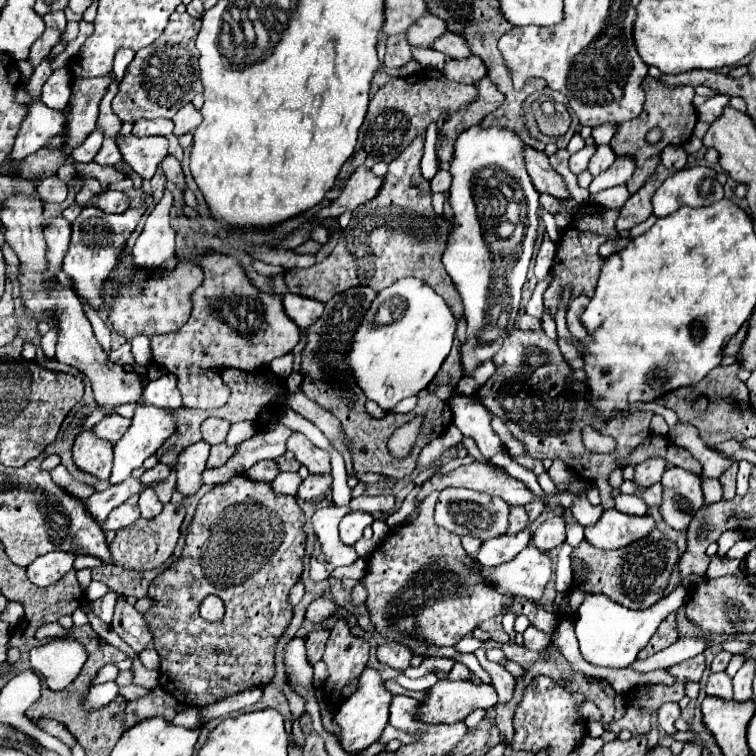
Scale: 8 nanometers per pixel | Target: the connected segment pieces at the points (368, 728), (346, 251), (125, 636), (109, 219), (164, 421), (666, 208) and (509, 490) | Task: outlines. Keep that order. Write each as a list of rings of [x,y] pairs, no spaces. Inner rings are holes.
[[[366,668],[360,678],[358,678],[358,688],[346,698],[346,702],[340,704],[340,708],[334,714],[334,722],[340,726],[340,736],[342,748],[346,752],[358,752],[376,742],[388,724],[388,708],[392,702],[392,694],[386,690],[384,680],[380,676],[380,670],[376,668]]]
[[[416,138],[390,162],[380,192],[368,204],[354,210],[350,224],[340,232],[340,240],[328,258],[310,268],[292,268],[286,272],[286,286],[292,294],[328,302],[334,294],[352,286],[362,284],[382,290],[400,278],[414,276],[444,296],[456,318],[464,316],[460,294],[456,294],[456,286],[442,264],[442,254],[452,232],[452,218],[434,214],[430,182],[420,172],[422,152],[424,140]]]
[[[124,596],[116,602],[116,612],[110,628],[136,652],[140,654],[146,644],[152,640],[152,632],[148,628],[148,622],[144,620],[144,614],[140,614],[134,606],[126,602]]]
[[[149,197],[144,206],[128,208],[122,214],[108,214],[96,206],[86,206],[82,210],[82,214],[72,222],[72,240],[70,240],[70,248],[68,248],[68,254],[64,258],[62,270],[74,280],[78,294],[82,298],[86,298],[92,304],[92,308],[102,306],[102,298],[100,298],[102,284],[108,280],[108,276],[118,260],[120,248],[128,240],[128,234],[134,232],[142,214],[147,211],[152,202],[153,197]]]
[[[138,404],[132,416],[132,426],[126,430],[126,434],[114,444],[114,466],[112,466],[112,476],[110,482],[112,484],[120,484],[124,482],[136,468],[142,466],[142,462],[152,456],[162,442],[174,432],[174,418],[170,416],[168,410],[164,408],[156,408],[156,406],[144,406]]]
[[[708,166],[684,168],[668,176],[656,190],[652,204],[658,218],[674,214],[682,206],[710,206],[724,198],[724,188],[716,180],[716,170]]]
[[[474,460],[470,464],[458,466],[444,476],[434,476],[432,480],[428,480],[418,494],[418,502],[428,496],[428,492],[444,490],[448,486],[464,486],[478,492],[488,492],[492,496],[500,496],[510,506],[524,506],[532,500],[544,500],[544,496],[534,494],[522,480],[510,476],[504,468],[490,462]]]

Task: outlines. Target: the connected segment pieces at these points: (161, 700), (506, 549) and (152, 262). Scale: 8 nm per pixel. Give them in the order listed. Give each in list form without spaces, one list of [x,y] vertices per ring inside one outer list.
[[[152,688],[146,696],[128,702],[126,708],[126,728],[142,722],[144,718],[152,718],[152,716],[164,716],[166,720],[174,720],[176,716],[176,708],[178,708],[178,700],[164,692],[162,688]]]
[[[528,524],[528,528],[520,530],[518,534],[504,534],[504,536],[486,540],[482,544],[480,552],[476,554],[476,558],[480,560],[482,566],[496,566],[496,564],[508,562],[528,546],[530,538],[532,538],[532,532],[530,532],[530,524]]]
[[[164,190],[162,200],[146,214],[144,228],[134,242],[132,254],[134,262],[140,268],[160,268],[168,258],[176,256],[174,252],[174,230],[170,226],[170,208],[172,194]]]

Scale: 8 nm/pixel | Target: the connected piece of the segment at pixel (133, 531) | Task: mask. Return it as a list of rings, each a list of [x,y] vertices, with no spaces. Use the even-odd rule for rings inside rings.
[[[166,504],[164,510],[156,518],[140,518],[128,528],[116,530],[116,538],[110,544],[110,554],[112,562],[120,568],[132,568],[132,570],[154,570],[162,566],[176,550],[178,538],[180,538],[180,526],[184,522],[186,508],[182,504]]]

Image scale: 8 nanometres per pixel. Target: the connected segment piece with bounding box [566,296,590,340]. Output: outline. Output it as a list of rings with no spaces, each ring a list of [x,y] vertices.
[[[578,296],[578,298],[570,304],[568,314],[566,314],[566,322],[568,322],[570,332],[572,332],[576,338],[580,338],[580,340],[588,338],[588,330],[584,330],[584,324],[582,324],[582,320],[580,320],[580,316],[582,316],[588,300],[590,300],[590,298],[586,298],[586,296]]]

